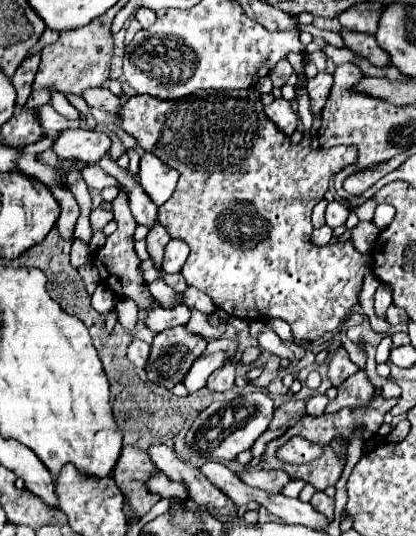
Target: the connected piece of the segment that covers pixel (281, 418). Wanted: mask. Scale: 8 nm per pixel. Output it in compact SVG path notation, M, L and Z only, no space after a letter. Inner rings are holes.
M289 399L289 401L285 401L283 405L279 405L279 407L275 409L273 421L269 423L269 429L257 437L257 443L253 443L253 447L251 447L253 457L255 457L255 459L261 457L265 445L267 445L271 439L283 435L291 425L295 425L295 423L305 415L305 407L307 407L307 401L305 401L305 399Z

